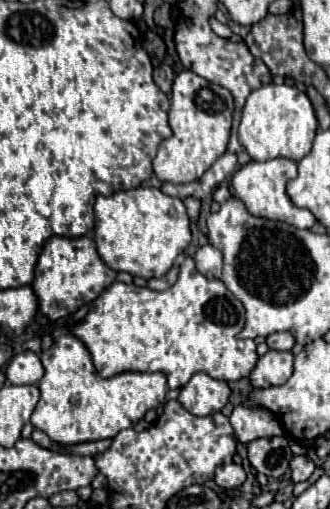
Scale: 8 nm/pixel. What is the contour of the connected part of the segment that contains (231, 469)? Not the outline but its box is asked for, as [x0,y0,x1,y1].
[215,463,245,489]

